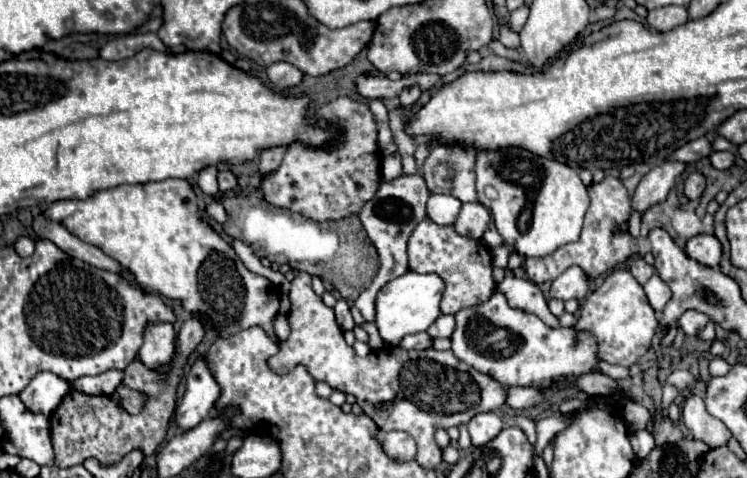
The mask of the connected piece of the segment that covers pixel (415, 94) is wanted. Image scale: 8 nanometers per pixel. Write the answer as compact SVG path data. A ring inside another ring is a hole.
M412 85L412 87L406 87L406 89L402 89L402 93L400 93L400 103L404 105L404 107L410 107L410 105L414 105L416 103L416 99L420 97L420 87L418 85Z

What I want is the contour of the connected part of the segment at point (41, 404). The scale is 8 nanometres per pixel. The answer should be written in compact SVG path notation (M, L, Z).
M42 371L30 379L30 383L24 387L24 391L18 393L18 397L22 399L28 411L52 415L68 393L70 383L66 383L66 379L50 371Z

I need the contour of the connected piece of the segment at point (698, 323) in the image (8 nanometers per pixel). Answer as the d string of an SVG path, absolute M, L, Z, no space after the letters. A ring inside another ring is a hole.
M686 311L680 319L678 319L678 325L684 329L684 333L686 335L698 335L704 327L706 327L706 323L710 321L710 317L706 315L706 313L702 313L702 311Z

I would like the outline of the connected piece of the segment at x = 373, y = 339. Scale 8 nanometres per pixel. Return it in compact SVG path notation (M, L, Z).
M366 323L366 325L362 325L362 329L368 333L368 345L370 345L372 349L378 349L378 347L382 347L382 339L380 339L380 335L378 335L378 329L374 327L374 323Z

